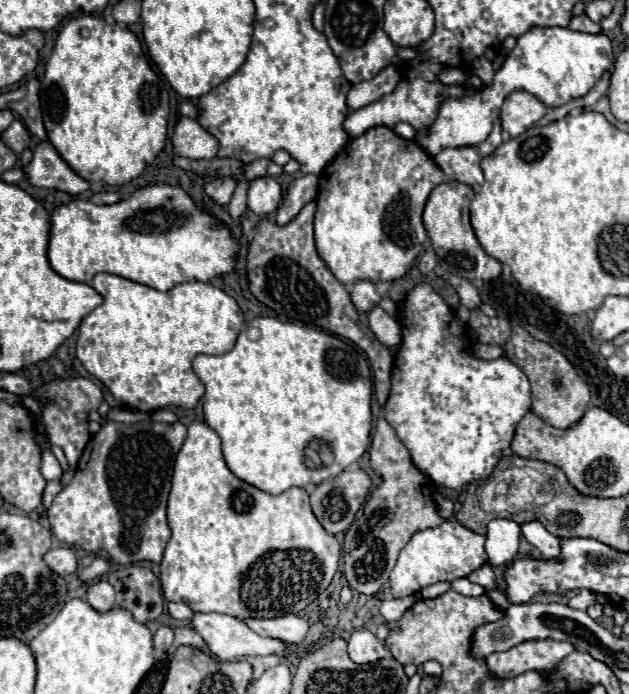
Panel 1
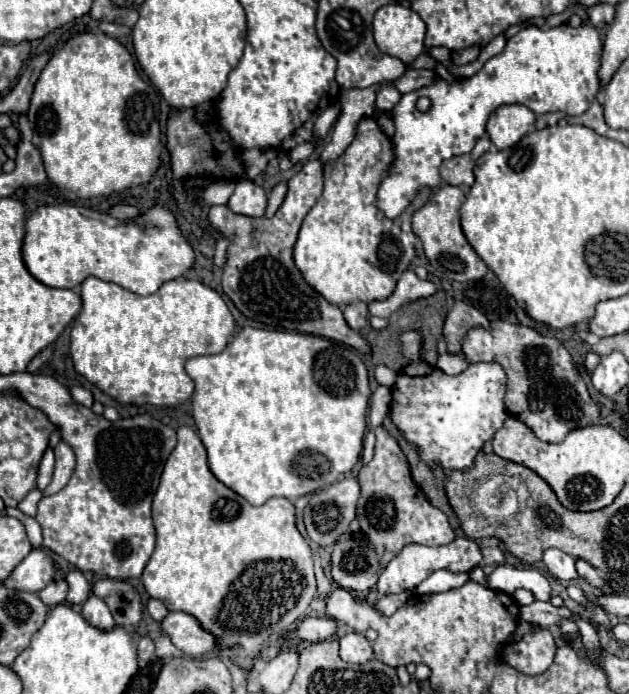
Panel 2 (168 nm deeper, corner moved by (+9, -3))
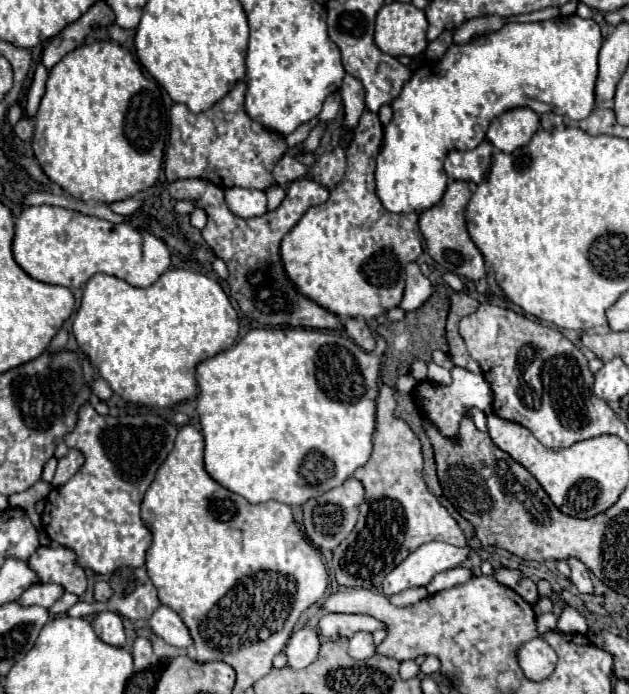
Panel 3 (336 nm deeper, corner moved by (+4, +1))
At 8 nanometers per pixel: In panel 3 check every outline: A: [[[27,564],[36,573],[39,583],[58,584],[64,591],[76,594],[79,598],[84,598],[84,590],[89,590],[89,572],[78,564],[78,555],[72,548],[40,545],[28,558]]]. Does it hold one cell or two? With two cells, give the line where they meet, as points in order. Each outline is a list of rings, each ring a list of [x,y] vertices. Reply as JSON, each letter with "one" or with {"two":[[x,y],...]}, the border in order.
{"A":"one"}

